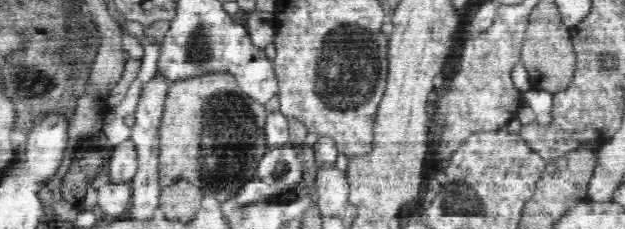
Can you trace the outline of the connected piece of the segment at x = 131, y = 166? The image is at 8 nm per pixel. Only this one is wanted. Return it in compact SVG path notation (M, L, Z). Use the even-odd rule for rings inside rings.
M128 139L107 154L105 170L110 175L110 184L130 184L137 173L137 150L133 141Z

